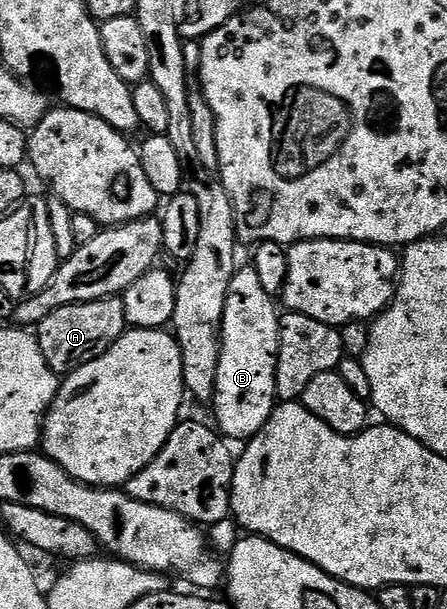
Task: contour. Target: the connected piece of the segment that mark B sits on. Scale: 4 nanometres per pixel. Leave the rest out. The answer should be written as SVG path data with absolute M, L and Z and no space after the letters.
M239 266L232 277L232 285L228 285L228 297L224 301L220 369L216 371L216 389L212 400L213 422L227 440L253 439L260 429L264 429L279 402L276 365L281 324L279 304L275 296L260 285L254 266Z

